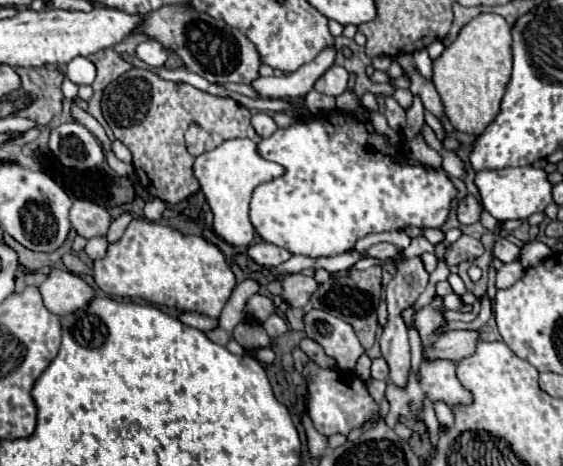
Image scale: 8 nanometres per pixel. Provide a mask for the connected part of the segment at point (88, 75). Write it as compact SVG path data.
M74 58L66 64L66 77L76 84L92 84L96 78L96 66L88 58Z

